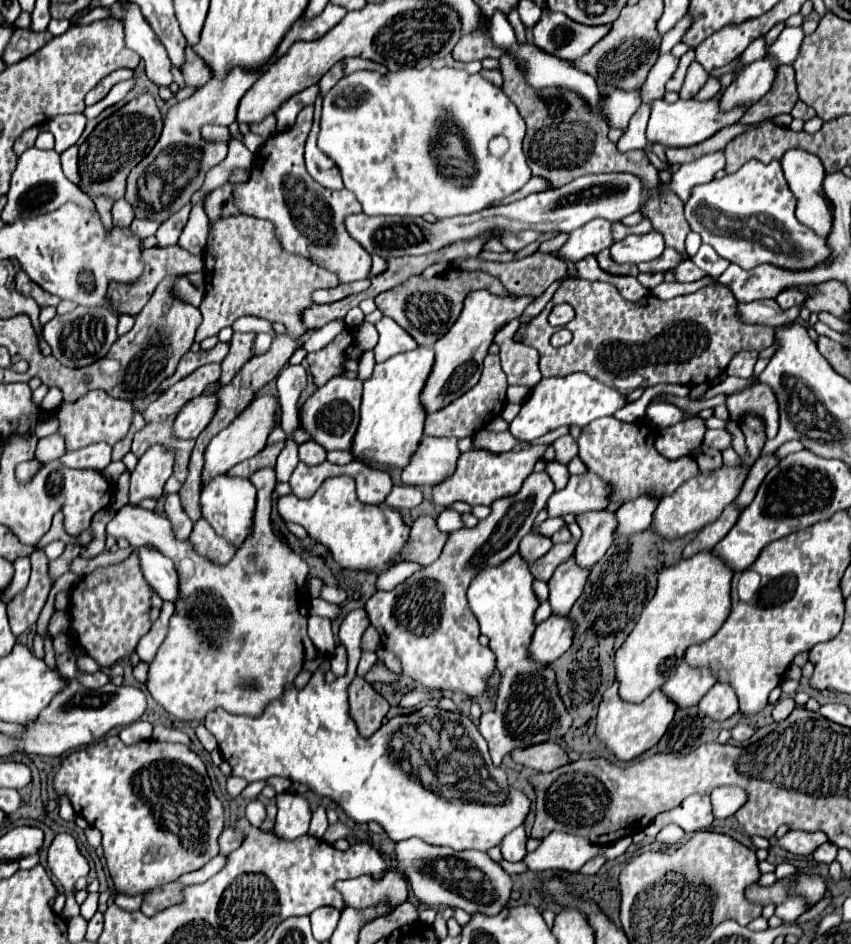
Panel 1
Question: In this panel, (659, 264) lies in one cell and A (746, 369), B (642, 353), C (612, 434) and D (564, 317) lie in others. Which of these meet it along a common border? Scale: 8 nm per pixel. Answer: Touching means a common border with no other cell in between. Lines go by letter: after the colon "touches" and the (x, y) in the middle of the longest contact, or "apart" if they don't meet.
A: apart
B: apart
C: apart
D: apart

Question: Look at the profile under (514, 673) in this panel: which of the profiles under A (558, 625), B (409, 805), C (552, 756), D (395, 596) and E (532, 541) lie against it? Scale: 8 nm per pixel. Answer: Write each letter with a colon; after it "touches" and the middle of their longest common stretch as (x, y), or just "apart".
A: touches (527, 650)
B: touches (487, 746)
C: touches (532, 744)
D: touches (469, 584)
E: touches (522, 557)

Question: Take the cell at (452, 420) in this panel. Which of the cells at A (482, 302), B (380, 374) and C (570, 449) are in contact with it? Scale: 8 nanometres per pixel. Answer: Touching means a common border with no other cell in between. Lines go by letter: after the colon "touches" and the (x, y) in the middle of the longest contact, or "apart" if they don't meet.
A: touches (465, 392)
B: touches (423, 424)
C: apart

